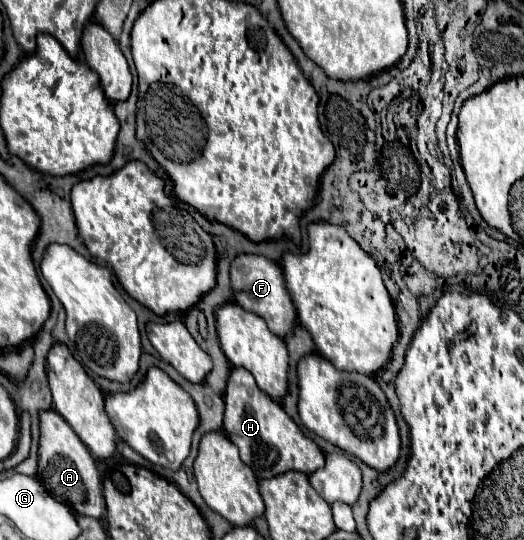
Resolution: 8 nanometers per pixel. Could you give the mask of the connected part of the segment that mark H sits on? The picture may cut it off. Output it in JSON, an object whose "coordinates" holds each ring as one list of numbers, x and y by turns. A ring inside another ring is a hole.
{"coordinates":[[232,368,224,402,224,430,238,446,242,462,248,464,260,480,284,474,288,470,312,474,324,466,324,452,300,430,300,426,284,412,278,402,268,398,258,388,254,376,248,370]]}

